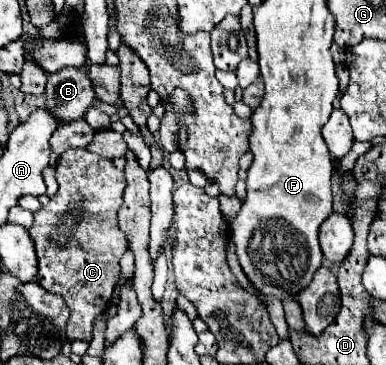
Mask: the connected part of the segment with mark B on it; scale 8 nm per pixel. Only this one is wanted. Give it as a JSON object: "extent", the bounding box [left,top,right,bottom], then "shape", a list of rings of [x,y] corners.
{"extent":[46,59,96,121],"shape":[[[86,59],[82,67],[64,67],[48,75],[46,107],[54,107],[54,113],[62,115],[62,121],[82,117],[96,99],[88,65],[92,65],[90,59]]]}

